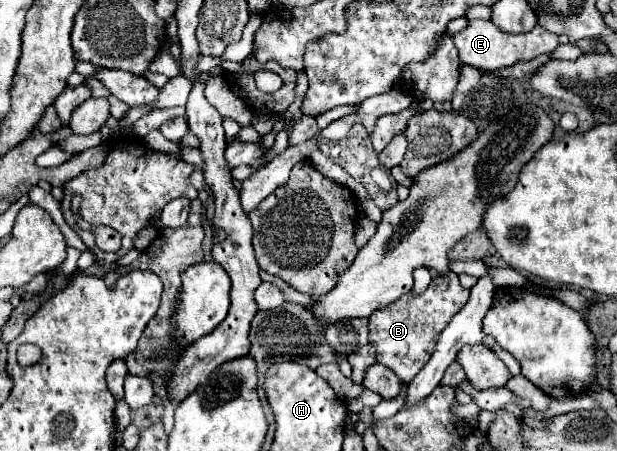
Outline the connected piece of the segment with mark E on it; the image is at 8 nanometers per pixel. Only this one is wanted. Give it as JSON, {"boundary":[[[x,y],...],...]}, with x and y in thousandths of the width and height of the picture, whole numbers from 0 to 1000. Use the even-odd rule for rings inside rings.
{"boundary":[[[778,42],[778,47],[762,47],[762,55],[752,69],[739,73],[736,95],[739,95],[739,109],[746,118],[746,135],[752,144],[765,144],[765,149],[775,149],[781,157],[804,157],[814,149],[827,149],[840,135],[859,135],[878,118],[895,118],[904,100],[904,78],[888,73],[875,55],[869,55],[856,73],[830,78],[830,73],[807,69],[794,47]]]}

